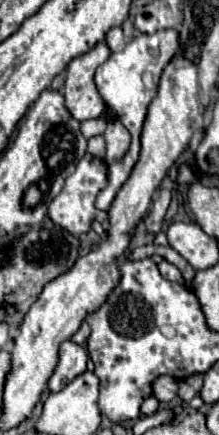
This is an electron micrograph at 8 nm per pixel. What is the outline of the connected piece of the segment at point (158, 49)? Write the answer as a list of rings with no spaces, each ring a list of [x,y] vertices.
[[[158,30],[156,34],[140,34],[130,44],[126,44],[126,48],[122,52],[110,54],[110,58],[96,70],[98,92],[102,94],[108,110],[114,112],[114,116],[126,126],[126,130],[132,136],[132,144],[130,144],[126,156],[122,156],[122,160],[118,160],[114,164],[108,164],[108,186],[96,198],[98,210],[110,208],[110,202],[114,200],[116,192],[126,182],[126,178],[130,176],[130,172],[132,172],[132,168],[138,160],[140,132],[142,132],[142,124],[144,124],[144,118],[146,118],[148,104],[156,96],[160,76],[162,76],[166,64],[178,54],[178,48],[180,48],[180,40],[178,40],[176,30]]]

